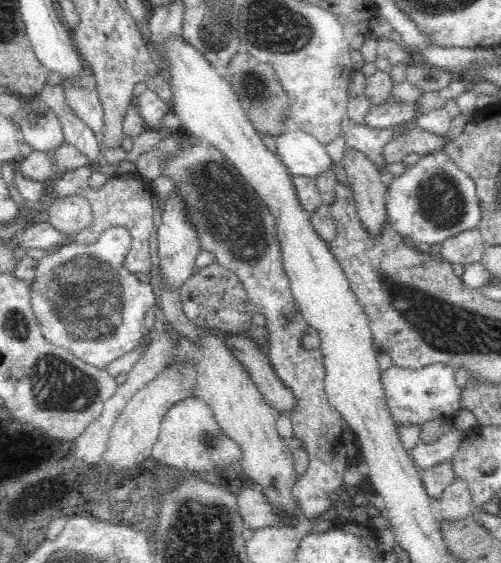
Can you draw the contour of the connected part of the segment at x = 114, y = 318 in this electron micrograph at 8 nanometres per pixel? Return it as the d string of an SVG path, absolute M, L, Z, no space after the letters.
M117 227L107 229L98 239L95 244L84 244L78 245L69 243L69 245L61 245L52 252L46 253L38 261L38 266L35 269L33 282L31 283L31 306L33 311L41 322L42 333L46 335L47 341L51 343L56 349L62 350L63 352L71 353L76 358L79 358L93 367L100 367L101 369L107 367L109 363L119 359L125 353L129 353L139 345L139 339L145 335L144 317L146 311L151 308L153 301L155 301L155 294L153 294L150 284L142 283L137 279L134 273L127 271L122 266L124 255L130 251L131 247L131 235L125 227Z

